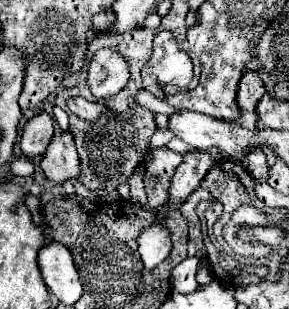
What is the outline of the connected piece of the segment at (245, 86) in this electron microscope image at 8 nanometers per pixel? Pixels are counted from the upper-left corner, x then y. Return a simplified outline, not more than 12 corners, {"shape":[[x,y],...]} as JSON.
{"shape":[[244,72],[238,82],[238,122],[256,128],[256,102],[264,84],[256,72]]}

